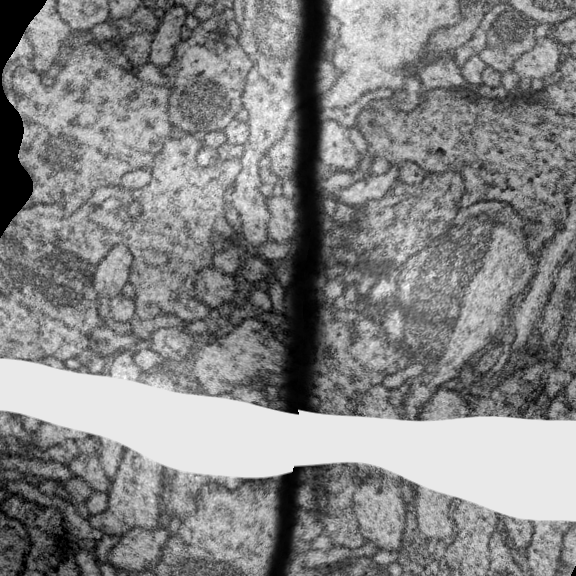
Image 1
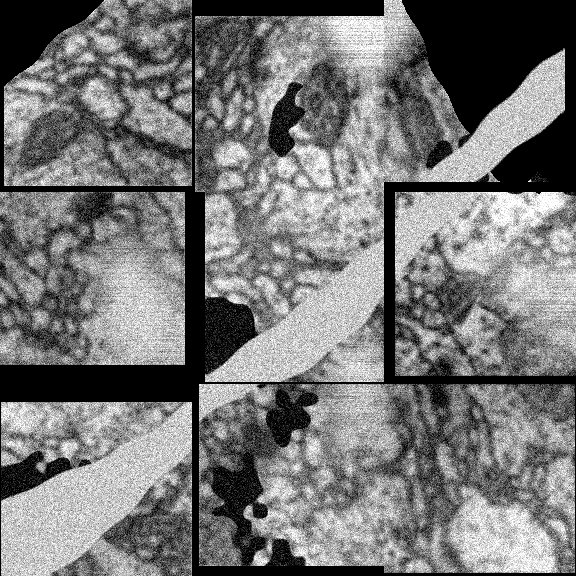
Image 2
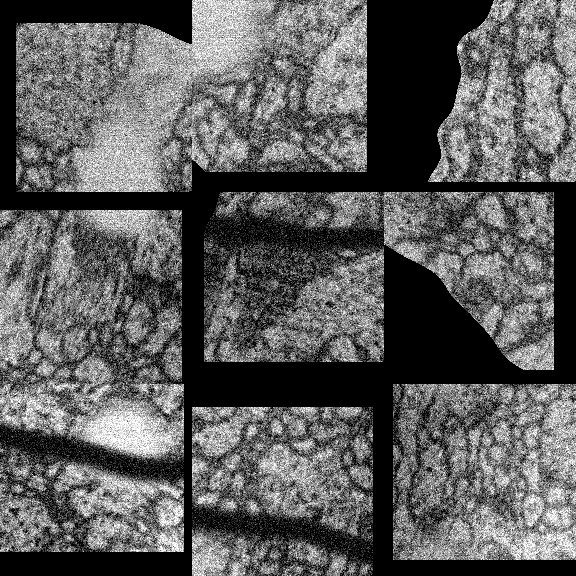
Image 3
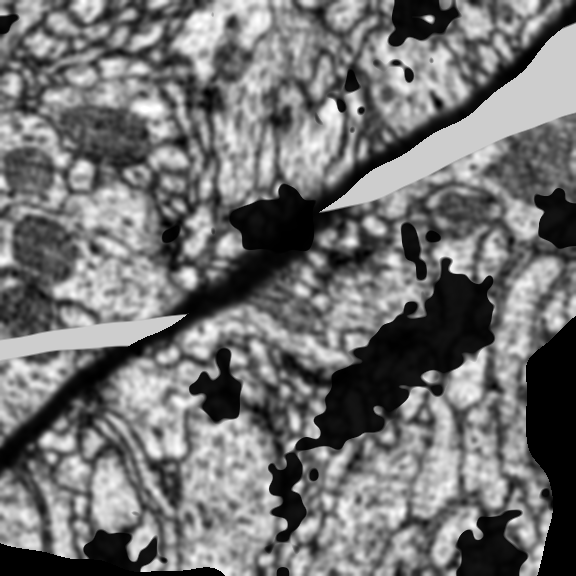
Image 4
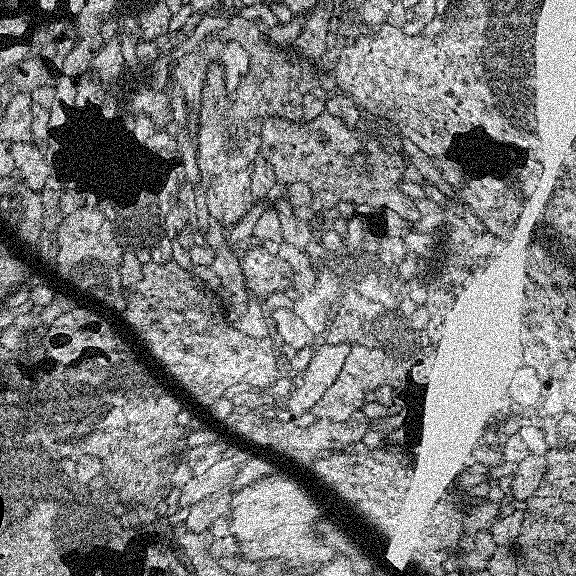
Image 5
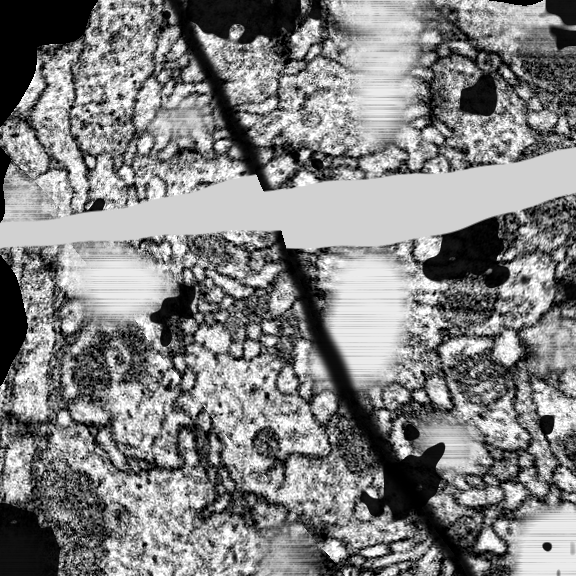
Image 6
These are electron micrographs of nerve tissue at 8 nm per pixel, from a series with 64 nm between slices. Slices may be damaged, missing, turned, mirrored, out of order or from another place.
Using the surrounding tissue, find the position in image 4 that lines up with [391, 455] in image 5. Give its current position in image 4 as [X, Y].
[254, 434]

